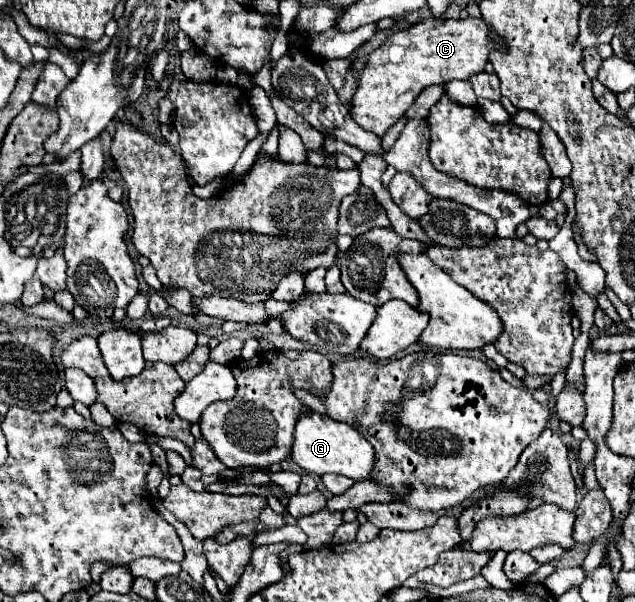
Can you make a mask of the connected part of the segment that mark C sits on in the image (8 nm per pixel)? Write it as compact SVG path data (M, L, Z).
M482 17L454 19L424 19L404 31L394 33L376 49L360 77L360 87L352 99L352 119L366 131L382 137L414 103L418 93L430 85L444 85L452 79L470 79L484 71L490 63L490 53L498 43L490 37L492 29Z

